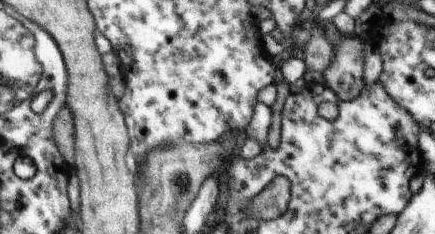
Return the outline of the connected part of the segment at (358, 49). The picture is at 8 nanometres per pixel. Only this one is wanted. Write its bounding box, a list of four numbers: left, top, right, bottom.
[318,20,362,101]

